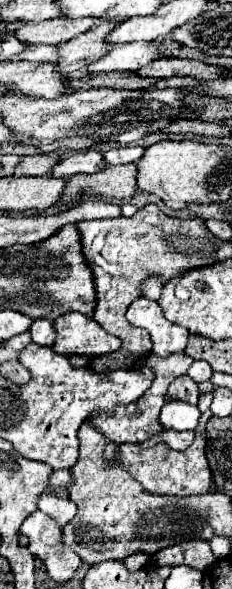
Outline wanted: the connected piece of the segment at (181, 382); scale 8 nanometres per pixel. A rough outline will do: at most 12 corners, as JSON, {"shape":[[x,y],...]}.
{"shape":[[185,374],[169,384],[169,396],[196,406],[197,384]]}

